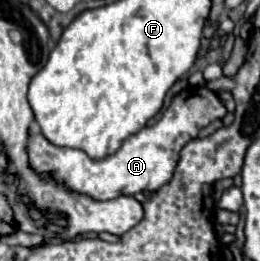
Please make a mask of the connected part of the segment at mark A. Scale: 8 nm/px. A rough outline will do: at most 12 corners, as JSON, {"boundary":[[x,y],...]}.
{"boundary":[[208,87],[100,161],[56,147],[36,125],[28,163],[96,201],[154,193],[180,149],[226,107]]}

